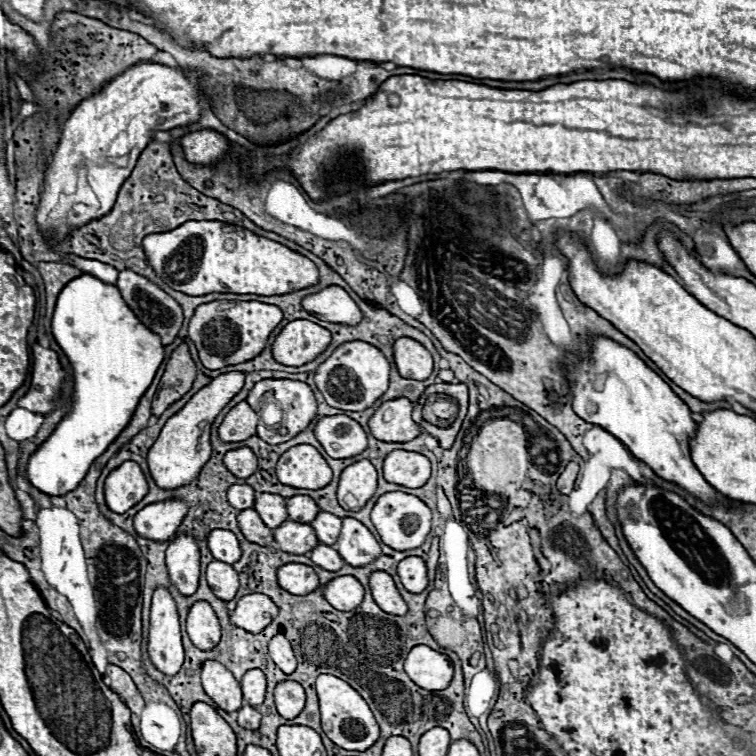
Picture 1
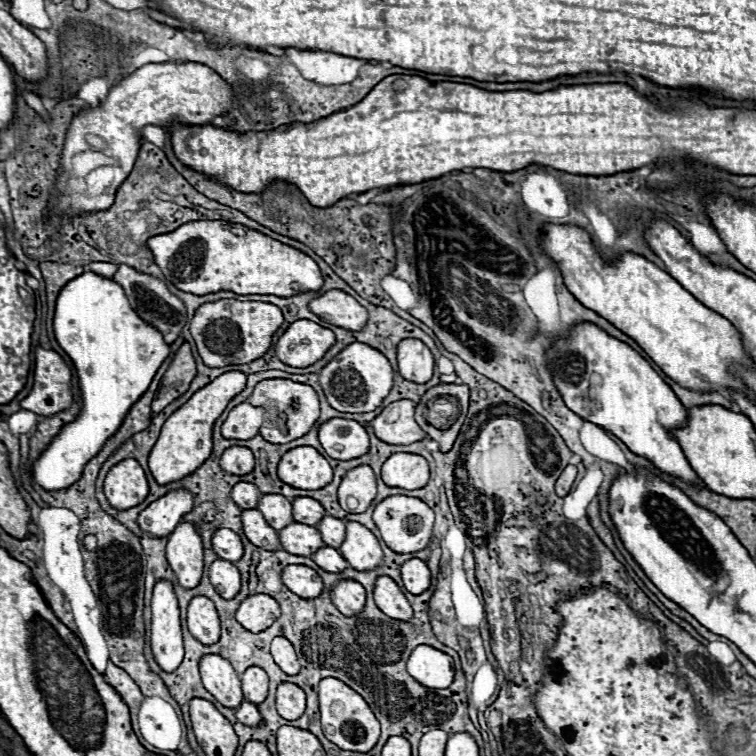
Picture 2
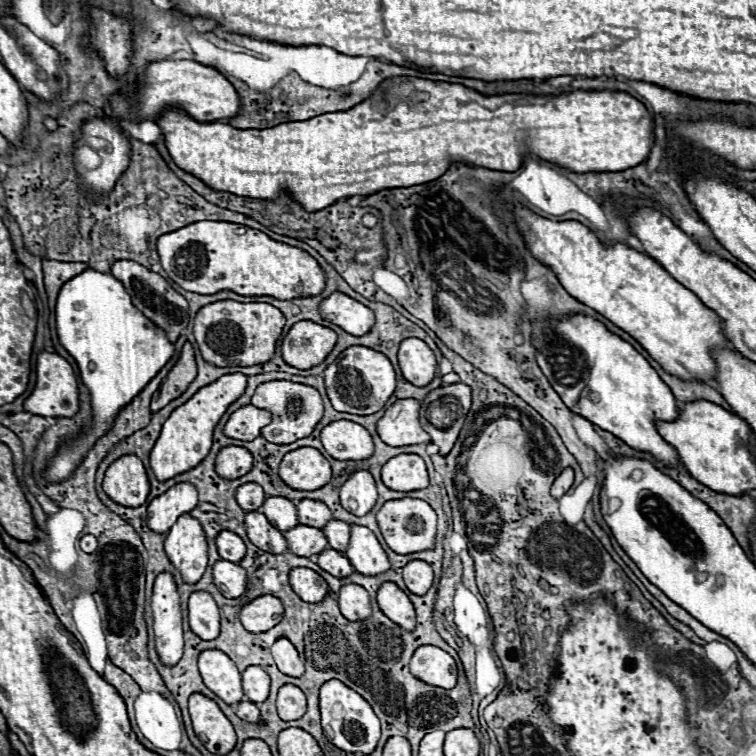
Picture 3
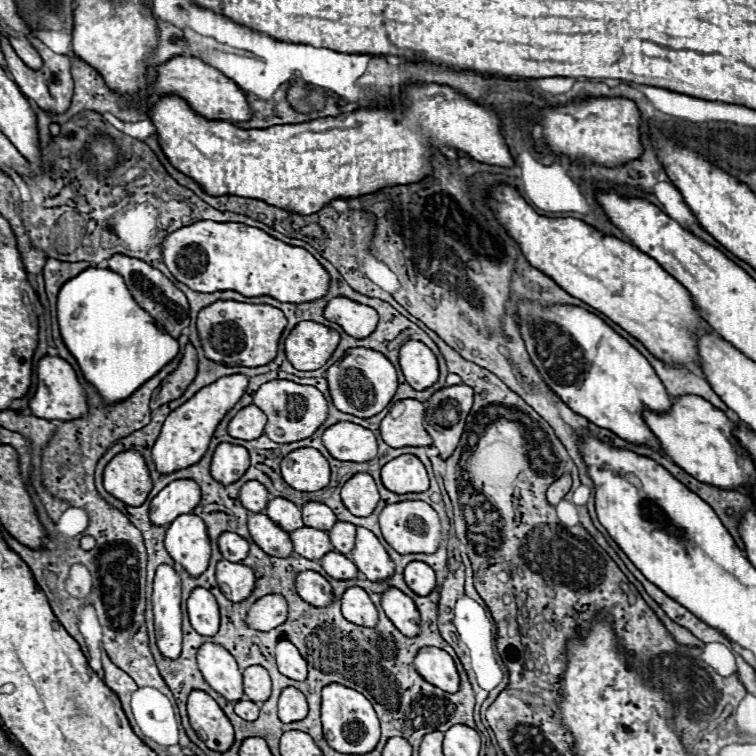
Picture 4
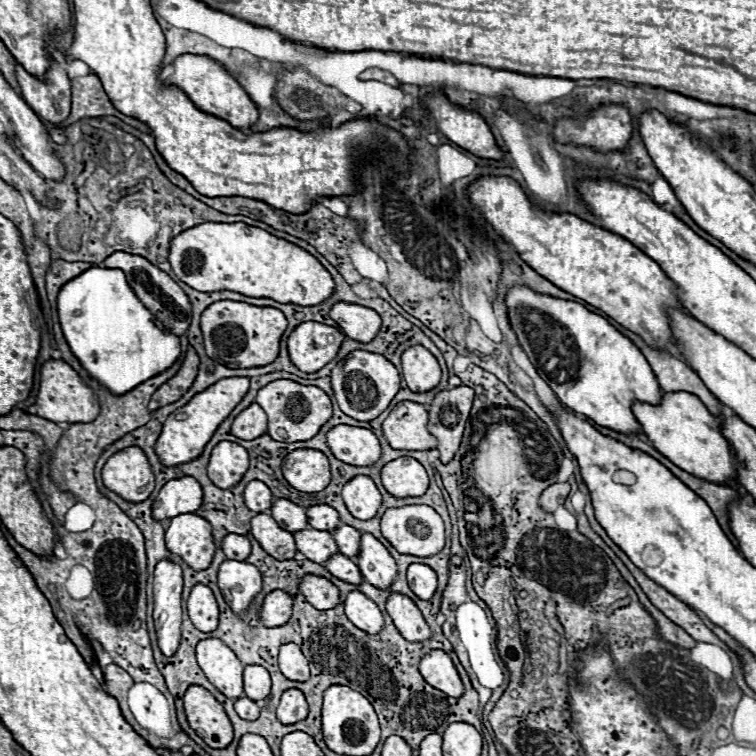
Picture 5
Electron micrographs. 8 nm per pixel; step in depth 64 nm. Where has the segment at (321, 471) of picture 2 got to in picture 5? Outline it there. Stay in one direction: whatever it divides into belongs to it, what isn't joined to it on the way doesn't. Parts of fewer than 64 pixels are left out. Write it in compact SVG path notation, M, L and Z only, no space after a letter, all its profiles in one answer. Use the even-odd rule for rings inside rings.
M294 450L284 458L284 478L298 492L314 494L330 484L330 464L320 450Z

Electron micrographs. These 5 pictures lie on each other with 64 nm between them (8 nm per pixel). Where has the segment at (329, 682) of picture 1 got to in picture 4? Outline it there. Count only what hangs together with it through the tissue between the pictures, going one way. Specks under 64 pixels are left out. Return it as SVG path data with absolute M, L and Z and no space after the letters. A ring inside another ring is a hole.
M338 682L322 688L322 726L328 744L342 754L368 754L380 740L380 724L372 704L360 692Z

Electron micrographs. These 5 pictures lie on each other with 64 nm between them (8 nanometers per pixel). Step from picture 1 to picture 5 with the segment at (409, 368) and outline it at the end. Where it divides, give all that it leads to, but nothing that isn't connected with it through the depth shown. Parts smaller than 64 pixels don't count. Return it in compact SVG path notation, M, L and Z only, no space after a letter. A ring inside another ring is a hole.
M420 344L406 348L402 354L402 374L412 392L428 392L440 382L438 360Z

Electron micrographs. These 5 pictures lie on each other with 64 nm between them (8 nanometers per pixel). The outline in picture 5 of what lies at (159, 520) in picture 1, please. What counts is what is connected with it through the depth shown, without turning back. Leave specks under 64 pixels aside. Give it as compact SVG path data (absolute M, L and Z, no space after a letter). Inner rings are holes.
M176 478L170 480L156 496L152 504L152 516L156 520L174 518L180 514L192 514L202 506L202 486L192 478Z

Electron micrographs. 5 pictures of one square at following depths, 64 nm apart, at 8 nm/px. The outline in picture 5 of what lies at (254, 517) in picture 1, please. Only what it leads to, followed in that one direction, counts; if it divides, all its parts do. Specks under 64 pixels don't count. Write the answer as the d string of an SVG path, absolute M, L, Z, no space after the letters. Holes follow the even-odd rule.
M256 514L250 520L252 536L260 542L260 546L276 560L292 560L296 556L294 536L280 528L276 520L268 514Z

